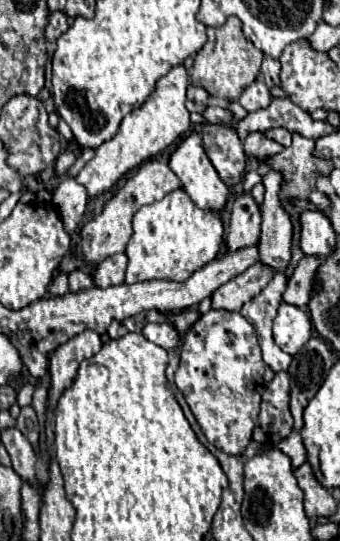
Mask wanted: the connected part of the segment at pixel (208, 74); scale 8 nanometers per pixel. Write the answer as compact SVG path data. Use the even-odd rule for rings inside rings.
M230 16L222 26L208 28L208 40L206 44L196 52L194 66L190 70L190 82L200 84L208 94L238 100L240 94L248 84L252 84L260 72L262 64L262 52L254 48L250 40L242 34L240 20L236 16Z

